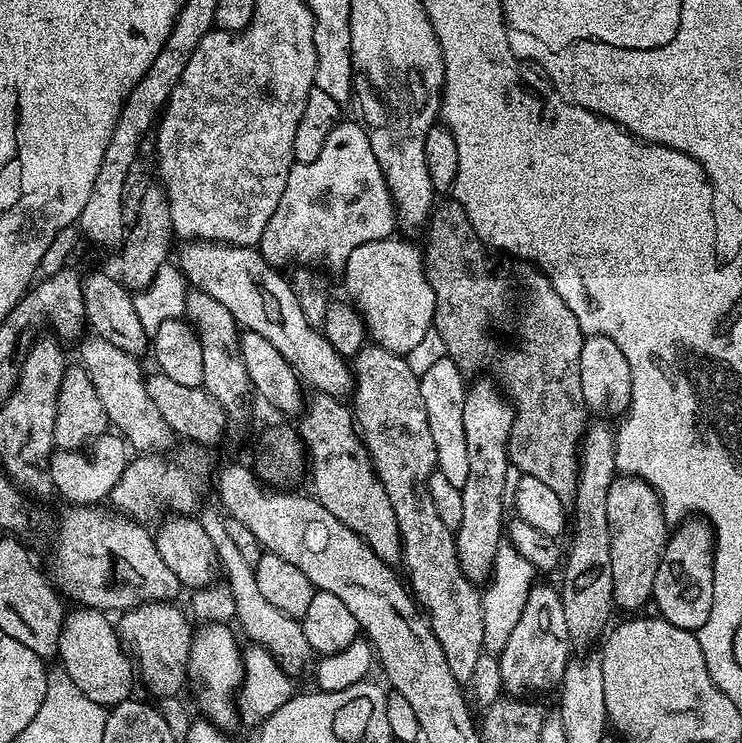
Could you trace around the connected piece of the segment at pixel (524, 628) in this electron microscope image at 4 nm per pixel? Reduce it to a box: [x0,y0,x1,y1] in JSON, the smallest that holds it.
[498,582,574,698]

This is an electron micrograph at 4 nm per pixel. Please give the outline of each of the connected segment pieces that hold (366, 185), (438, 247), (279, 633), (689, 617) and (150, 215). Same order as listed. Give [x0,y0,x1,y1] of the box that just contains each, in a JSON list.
[[258,118,397,274],[422,198,590,501],[198,508,314,674],[652,518,714,632],[115,182,174,290]]

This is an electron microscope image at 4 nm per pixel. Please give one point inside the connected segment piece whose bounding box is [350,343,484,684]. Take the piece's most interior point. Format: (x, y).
(386, 401)

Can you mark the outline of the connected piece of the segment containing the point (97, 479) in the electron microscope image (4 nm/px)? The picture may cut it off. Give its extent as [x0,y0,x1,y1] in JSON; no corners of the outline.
[47,430,130,506]

